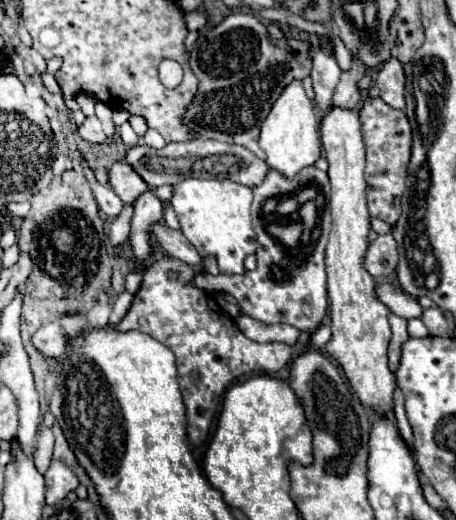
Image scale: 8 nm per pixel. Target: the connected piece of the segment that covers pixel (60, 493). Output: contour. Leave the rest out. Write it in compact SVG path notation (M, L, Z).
M52 462L48 472L44 474L44 480L46 480L46 504L60 502L62 498L66 498L68 492L72 492L78 486L78 478L62 462Z

